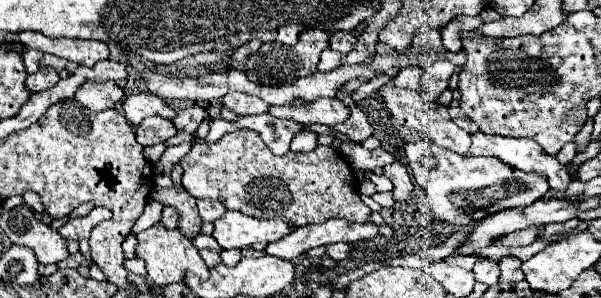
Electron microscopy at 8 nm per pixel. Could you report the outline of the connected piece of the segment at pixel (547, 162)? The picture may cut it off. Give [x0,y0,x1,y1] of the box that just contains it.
[469,132,571,190]

